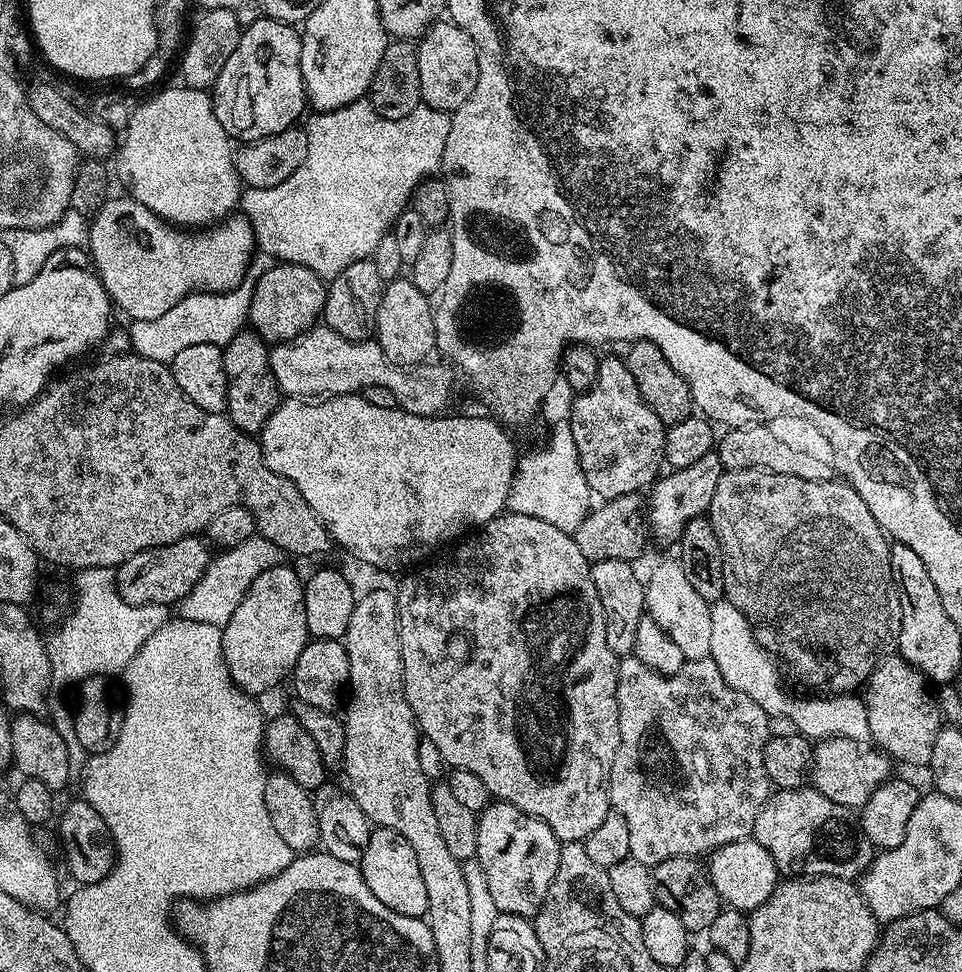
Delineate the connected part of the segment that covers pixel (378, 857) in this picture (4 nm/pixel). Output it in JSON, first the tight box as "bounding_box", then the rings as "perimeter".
{"bounding_box":[359,826,427,917],"perimeter":[[[379,826],[373,827],[370,842],[366,842],[364,857],[360,859],[359,870],[366,878],[366,886],[394,914],[403,916],[427,917],[426,882],[422,882],[422,869],[418,867],[418,854],[414,854],[414,846],[398,834],[398,830],[390,830]]]}

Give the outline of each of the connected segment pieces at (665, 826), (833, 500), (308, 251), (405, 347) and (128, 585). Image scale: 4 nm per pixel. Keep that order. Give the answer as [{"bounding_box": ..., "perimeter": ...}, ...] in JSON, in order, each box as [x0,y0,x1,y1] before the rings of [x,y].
[{"bounding_box":[608,656,770,866],"perimeter":[[[625,656],[616,666],[616,697],[618,698],[618,734],[620,735],[620,741],[618,742],[618,750],[614,754],[614,762],[612,763],[610,778],[608,779],[608,798],[614,811],[622,814],[622,818],[626,818],[626,827],[630,829],[630,856],[633,856],[638,862],[651,866],[658,862],[666,862],[666,858],[678,858],[679,856],[704,858],[730,842],[749,839],[754,830],[754,822],[758,818],[758,810],[762,810],[762,806],[767,802],[770,795],[770,785],[768,783],[768,775],[766,774],[766,762],[764,761],[766,742],[770,735],[770,729],[768,729],[770,718],[764,713],[762,706],[758,706],[758,702],[754,702],[754,698],[746,698],[746,694],[742,694],[742,690],[734,690],[734,686],[730,686],[730,682],[726,682],[726,678],[722,678],[722,670],[718,670],[718,666],[710,658],[707,660],[689,660],[684,663],[682,670],[678,670],[678,674],[663,676],[654,670],[650,670],[650,666],[646,666],[646,662],[638,662],[636,656]]]},{"bounding_box":[706,468,902,694],"perimeter":[[[747,468],[733,472],[725,470],[722,478],[718,478],[718,486],[714,489],[714,498],[710,502],[706,518],[714,526],[714,534],[718,534],[718,542],[722,546],[725,597],[734,606],[738,606],[741,614],[748,619],[758,643],[767,646],[783,661],[787,675],[789,672],[798,683],[805,684],[808,690],[816,694],[852,694],[861,686],[867,685],[870,673],[893,651],[894,645],[900,639],[902,606],[900,592],[890,570],[889,537],[874,518],[874,514],[870,514],[870,506],[862,502],[852,485],[840,478],[807,480],[794,478],[790,474],[768,472],[765,468]]]},{"bounding_box":[238,99,452,282],"perimeter":[[[367,99],[310,116],[306,123],[306,162],[302,162],[286,182],[278,182],[278,186],[245,187],[238,208],[253,228],[255,247],[261,253],[286,264],[306,266],[330,282],[354,261],[369,259],[382,238],[389,235],[396,219],[409,207],[418,185],[441,171],[446,134],[450,134],[452,118],[447,112],[423,106],[406,114],[406,118],[382,118]]]},{"bounding_box":[376,278,436,370],"perimeter":[[[397,278],[385,287],[380,293],[378,302],[378,318],[376,319],[376,343],[382,346],[386,358],[391,364],[398,364],[401,368],[408,370],[413,366],[419,366],[429,359],[428,355],[436,352],[436,314],[434,304],[429,293],[418,290],[410,278]]]},{"bounding_box":[115,535,209,605],"perimeter":[[[199,535],[184,536],[173,544],[142,550],[134,554],[134,558],[122,562],[115,569],[118,594],[122,594],[122,598],[131,604],[178,605],[184,596],[190,594],[208,568],[209,545],[200,539]]]}]

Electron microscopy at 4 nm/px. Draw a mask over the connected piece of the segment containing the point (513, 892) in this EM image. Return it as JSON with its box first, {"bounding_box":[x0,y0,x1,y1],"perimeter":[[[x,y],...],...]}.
{"bounding_box":[474,803,561,917],"perimeter":[[[489,803],[479,813],[478,850],[474,859],[482,866],[497,913],[535,917],[558,870],[561,841],[538,818],[518,810],[513,804]]]}

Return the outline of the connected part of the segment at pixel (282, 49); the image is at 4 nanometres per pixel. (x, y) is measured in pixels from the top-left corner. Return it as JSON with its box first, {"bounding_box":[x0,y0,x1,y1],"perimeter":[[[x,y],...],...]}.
{"bounding_box":[210,18,306,142],"perimeter":[[[262,18],[254,22],[254,26],[243,29],[238,46],[234,46],[234,54],[226,58],[226,66],[222,66],[222,74],[218,74],[215,84],[210,89],[210,110],[222,122],[226,134],[233,141],[247,142],[270,138],[282,130],[293,127],[300,115],[305,115],[306,93],[302,78],[302,42],[301,33],[291,24],[280,20]]]}

